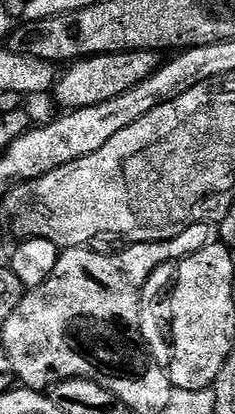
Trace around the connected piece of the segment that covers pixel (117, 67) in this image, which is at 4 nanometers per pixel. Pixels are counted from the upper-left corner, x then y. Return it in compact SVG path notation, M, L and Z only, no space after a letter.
M132 50L118 54L93 54L90 58L79 58L70 62L60 71L57 82L53 85L51 98L62 107L62 111L82 110L95 104L103 104L107 100L115 100L115 96L123 96L123 92L131 92L135 84L147 80L160 68L163 58L156 50Z

